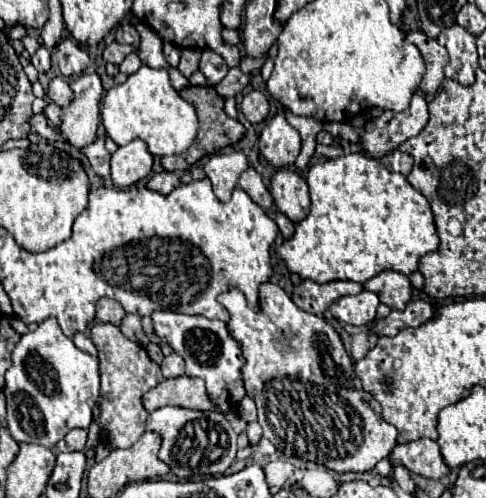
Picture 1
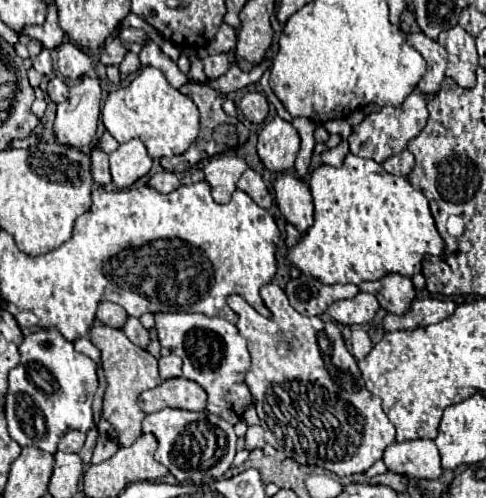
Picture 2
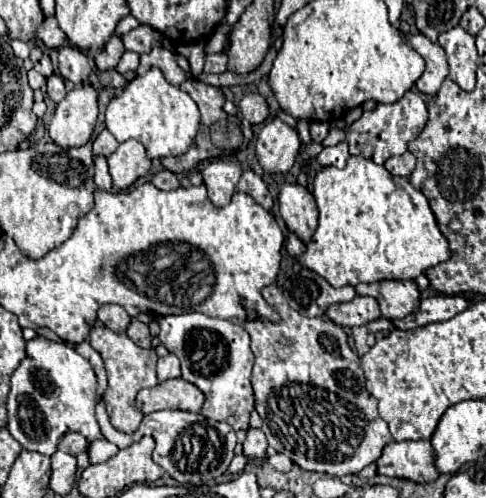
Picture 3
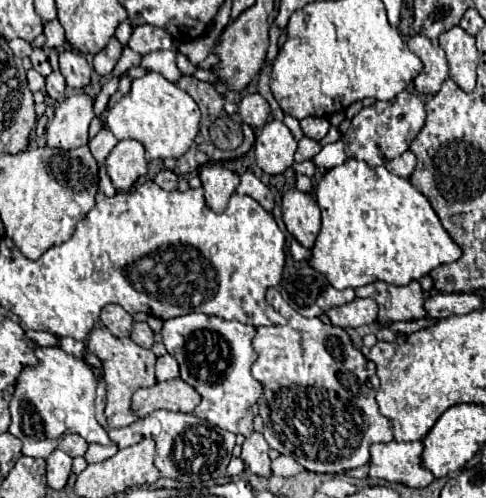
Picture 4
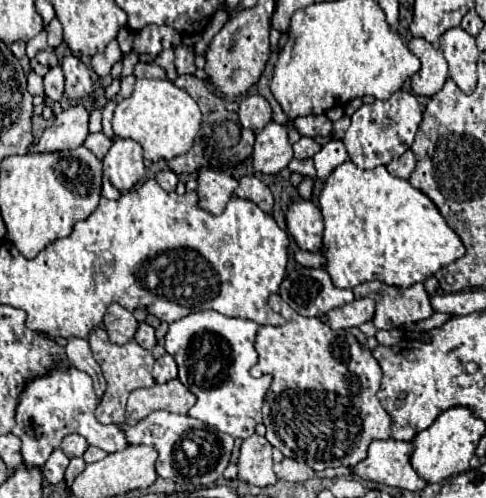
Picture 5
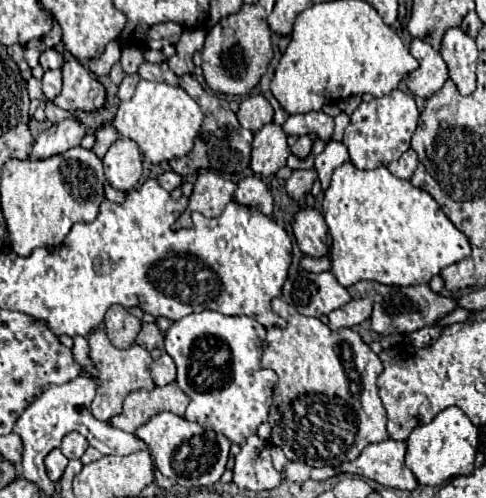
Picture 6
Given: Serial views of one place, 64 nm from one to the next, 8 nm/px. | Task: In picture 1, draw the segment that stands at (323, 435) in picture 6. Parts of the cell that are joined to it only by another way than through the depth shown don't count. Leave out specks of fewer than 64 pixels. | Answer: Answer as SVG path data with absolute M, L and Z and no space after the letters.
M264 282L260 286L260 310L250 310L238 288L222 292L218 300L230 312L228 332L242 348L242 356L246 360L242 382L246 394L258 406L258 422L264 430L264 438L268 438L286 456L312 460L336 472L368 472L382 458L390 456L392 448L398 444L396 428L384 422L380 404L362 390L362 382L354 374L352 360L346 354L340 336L324 318L300 310L290 296L272 282Z

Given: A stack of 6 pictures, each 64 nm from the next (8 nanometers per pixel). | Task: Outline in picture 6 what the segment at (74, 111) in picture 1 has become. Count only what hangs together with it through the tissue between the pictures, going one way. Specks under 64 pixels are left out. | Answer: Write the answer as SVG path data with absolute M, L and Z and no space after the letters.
M66 118L58 124L46 128L32 146L30 158L50 158L54 154L66 152L74 146L80 146L86 136L86 126L78 118Z

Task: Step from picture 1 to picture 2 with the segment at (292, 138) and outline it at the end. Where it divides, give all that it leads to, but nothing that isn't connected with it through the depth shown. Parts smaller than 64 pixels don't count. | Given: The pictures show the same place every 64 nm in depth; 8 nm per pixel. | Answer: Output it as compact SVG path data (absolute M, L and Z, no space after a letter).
M280 116L272 118L258 134L258 156L272 172L292 170L298 150L300 136L296 128Z

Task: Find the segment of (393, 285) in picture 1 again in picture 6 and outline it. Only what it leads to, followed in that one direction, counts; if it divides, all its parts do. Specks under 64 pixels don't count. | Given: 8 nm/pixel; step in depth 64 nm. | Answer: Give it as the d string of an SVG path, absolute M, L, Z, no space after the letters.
M358 282L354 286L348 288L348 292L352 294L352 298L364 298L368 296L374 302L374 312L372 312L372 330L378 334L404 334L404 332L414 332L418 328L424 326L432 326L442 314L448 314L456 308L456 302L448 296L440 296L430 292L430 288L426 284L418 284L418 286L386 286L386 284L378 284L378 282Z

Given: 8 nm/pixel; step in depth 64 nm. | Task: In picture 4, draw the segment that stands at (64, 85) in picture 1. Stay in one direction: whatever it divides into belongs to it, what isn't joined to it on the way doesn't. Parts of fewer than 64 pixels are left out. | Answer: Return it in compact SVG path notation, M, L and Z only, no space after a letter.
M54 70L48 78L46 78L46 92L52 100L62 102L66 96L66 82L62 78L62 74L58 70Z

